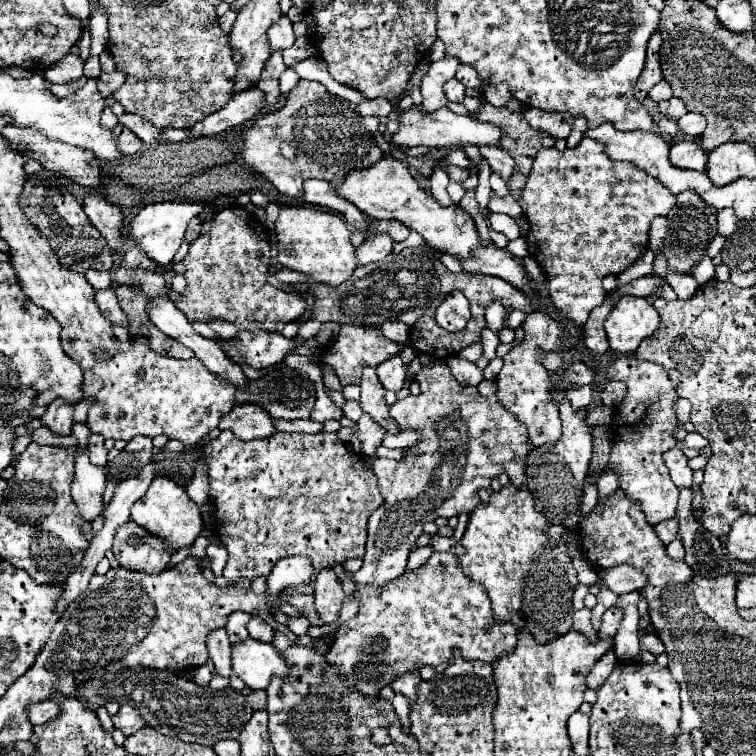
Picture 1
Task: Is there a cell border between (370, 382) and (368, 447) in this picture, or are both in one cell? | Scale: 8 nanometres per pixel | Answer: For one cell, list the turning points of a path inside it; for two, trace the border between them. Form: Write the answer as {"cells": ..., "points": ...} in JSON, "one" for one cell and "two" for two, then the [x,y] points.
{"cells":"two","points":[[363,413],[368,413],[376,422],[378,422],[378,424],[384,426],[384,428],[386,428],[387,430],[387,433]]}

